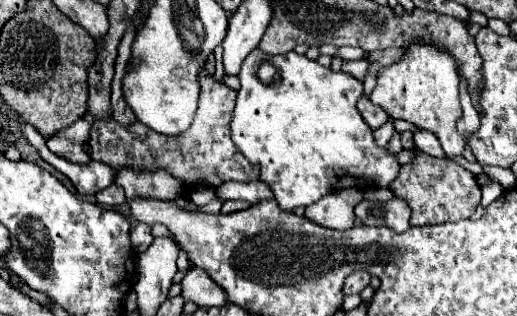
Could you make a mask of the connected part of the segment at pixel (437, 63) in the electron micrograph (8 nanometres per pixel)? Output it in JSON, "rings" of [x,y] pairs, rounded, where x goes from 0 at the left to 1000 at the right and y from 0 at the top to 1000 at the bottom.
{"rings":[[[828,127],[781,139],[778,158],[781,177],[770,196],[731,222],[731,266],[716,316],[739,335],[758,373],[781,373],[816,399],[820,411],[836,411],[867,494],[894,494],[901,443],[882,418],[882,380],[894,367],[882,190],[874,190],[874,171],[859,165],[847,139],[828,139]]]}

